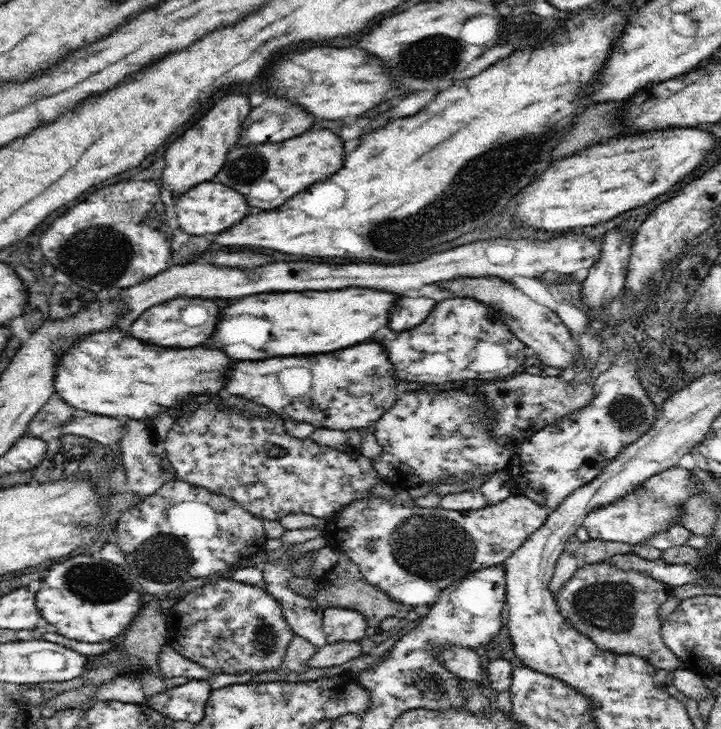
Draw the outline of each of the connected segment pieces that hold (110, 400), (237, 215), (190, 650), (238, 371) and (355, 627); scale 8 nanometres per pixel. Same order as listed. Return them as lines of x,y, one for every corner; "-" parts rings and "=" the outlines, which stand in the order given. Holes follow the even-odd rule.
116,327
106,329
87,337
80,338
71,346
66,354
61,354
56,363
53,386
70,406
106,414
106,416
128,416
128,418
148,418
156,416
170,406
184,404
190,396
196,394
216,394
224,386
226,370
230,368
230,358
222,350
208,350
208,348
160,348
152,344
138,342
130,336
130,332
120,332
=
204,182
200,186
194,186
192,190
184,192
176,200
176,218
178,218
180,228
196,236
220,234
222,230
228,230
230,226
240,222
240,218
244,218
246,214
248,214
246,198
220,182
=
222,578
215,584
208,583
201,588
188,591
183,597
178,598
171,615
167,615
167,618
167,644
192,662
214,671
214,674
257,674
259,671
276,671
280,668
282,659
296,635
284,618
282,606
263,584
248,585
231,578
=
370,342
370,344
358,344
358,346
350,346
346,350
338,350
338,352
328,352
328,354
304,354
300,358
292,356
292,358
268,358
268,360
258,360
258,362
236,362
232,364
232,370
228,374
228,380
226,380
226,390
232,394
232,396
242,396
242,398
248,398
252,402
258,402
262,406
265,406
267,410
280,415
283,418
288,418
300,422
306,422
314,425
314,428
332,428
334,430
350,430
359,429
362,427
369,427
374,424
387,410
392,408
392,405
397,401
394,393
394,380
398,382
398,379
392,378
392,364
388,362
388,356
384,354
382,346
378,342
-
288,372
290,374
290,390
286,390
286,386
282,384
280,380
280,374
=
344,607
324,608
322,630
327,634
327,642
360,641
367,627
361,612

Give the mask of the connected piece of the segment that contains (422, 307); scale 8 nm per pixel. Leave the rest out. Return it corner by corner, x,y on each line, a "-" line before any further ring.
400,298
394,308
390,310
390,322
388,326
394,332
410,330
412,326
418,326
436,306
432,298

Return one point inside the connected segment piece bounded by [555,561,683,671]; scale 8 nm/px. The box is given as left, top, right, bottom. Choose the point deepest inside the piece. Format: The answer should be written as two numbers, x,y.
618,609

